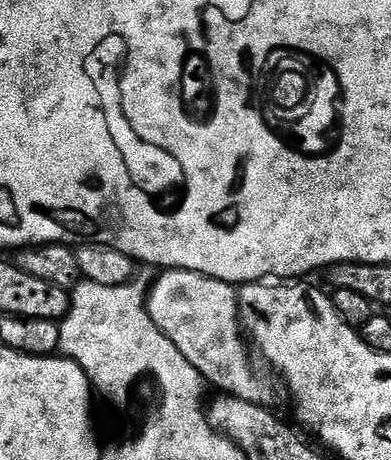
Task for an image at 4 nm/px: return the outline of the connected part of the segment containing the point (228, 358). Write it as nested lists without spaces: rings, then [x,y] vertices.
[[[169,269],[158,275],[161,276],[150,286],[147,302],[151,321],[159,325],[167,341],[175,344],[175,349],[199,369],[210,388],[217,387],[213,389],[268,408],[273,387],[257,372],[250,344],[241,340],[243,324],[241,308],[237,306],[238,288],[194,271]]]

